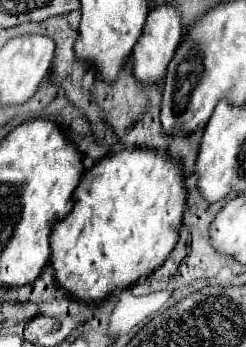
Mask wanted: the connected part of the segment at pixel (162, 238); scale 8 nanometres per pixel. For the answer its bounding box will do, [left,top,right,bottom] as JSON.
[51,148,187,300]

